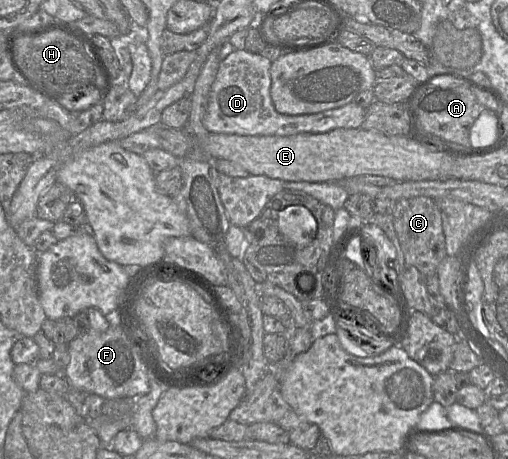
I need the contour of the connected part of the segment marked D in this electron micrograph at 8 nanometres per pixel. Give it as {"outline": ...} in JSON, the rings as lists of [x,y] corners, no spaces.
{"outline":[[[244,49],[233,51],[220,62],[204,117],[204,126],[210,133],[292,136],[300,133],[321,134],[335,129],[361,128],[366,109],[354,101],[315,114],[287,115],[277,112],[270,94],[271,64],[267,57]]]}

